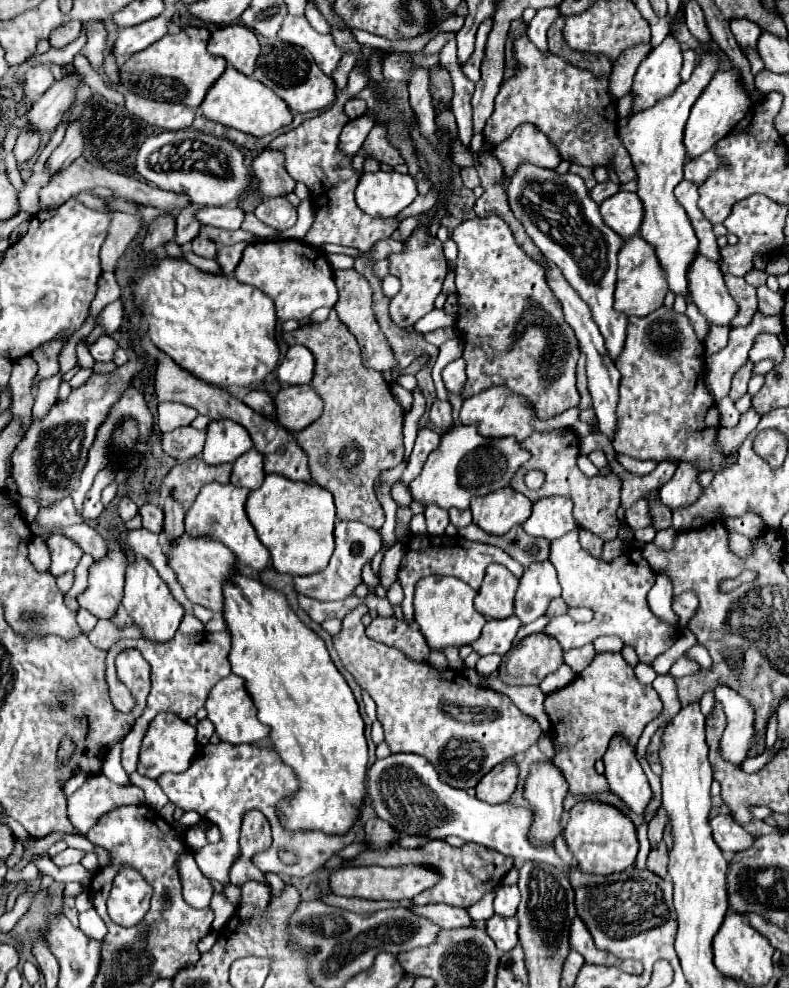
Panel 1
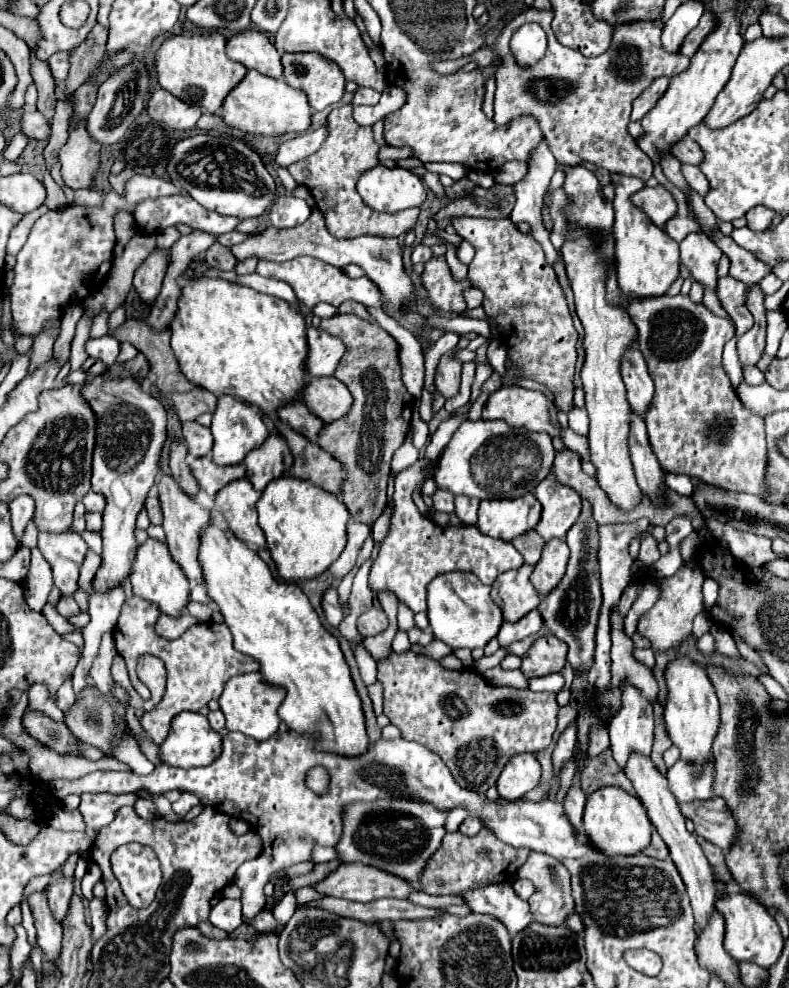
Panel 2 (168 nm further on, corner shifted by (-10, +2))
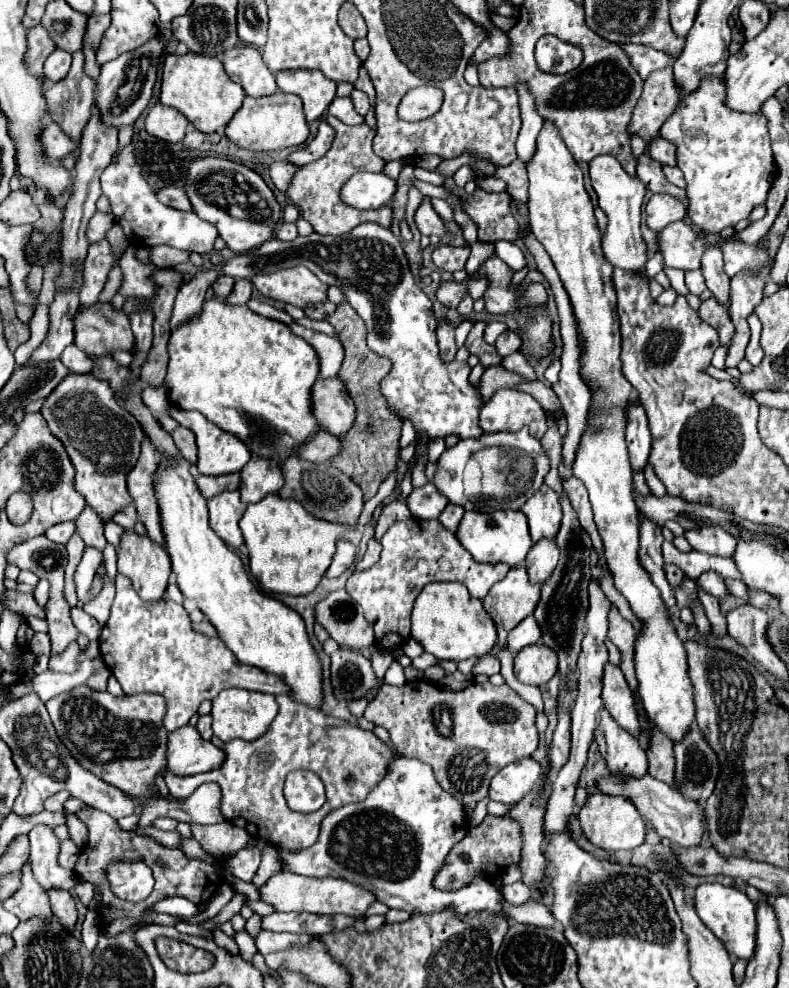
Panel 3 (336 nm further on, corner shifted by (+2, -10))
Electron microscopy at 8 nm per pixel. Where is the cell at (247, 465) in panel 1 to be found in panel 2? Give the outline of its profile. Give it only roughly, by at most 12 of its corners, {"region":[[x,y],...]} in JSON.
{"region":[[273,432],[245,456],[247,478],[263,492],[293,464]]}

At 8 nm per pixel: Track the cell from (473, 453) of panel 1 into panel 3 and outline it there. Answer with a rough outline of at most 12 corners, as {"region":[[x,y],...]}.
{"region":[[529,434],[459,440],[433,482],[465,510],[519,510],[549,456]]}

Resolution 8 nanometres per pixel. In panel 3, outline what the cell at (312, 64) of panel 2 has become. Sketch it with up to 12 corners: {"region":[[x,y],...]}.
{"region":[[323,72],[277,74],[283,92],[297,94],[305,118],[321,118],[335,98],[337,82]]}

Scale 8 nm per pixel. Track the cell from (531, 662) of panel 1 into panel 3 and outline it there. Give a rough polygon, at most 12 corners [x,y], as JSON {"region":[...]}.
{"region":[[543,644],[525,646],[515,676],[541,686],[557,672],[557,654]]}

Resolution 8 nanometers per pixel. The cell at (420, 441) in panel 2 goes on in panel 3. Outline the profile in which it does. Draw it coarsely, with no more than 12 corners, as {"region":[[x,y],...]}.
{"region":[[397,470],[356,526],[325,524],[277,494],[249,504],[239,528],[265,592],[313,592],[339,534],[369,523]]}

